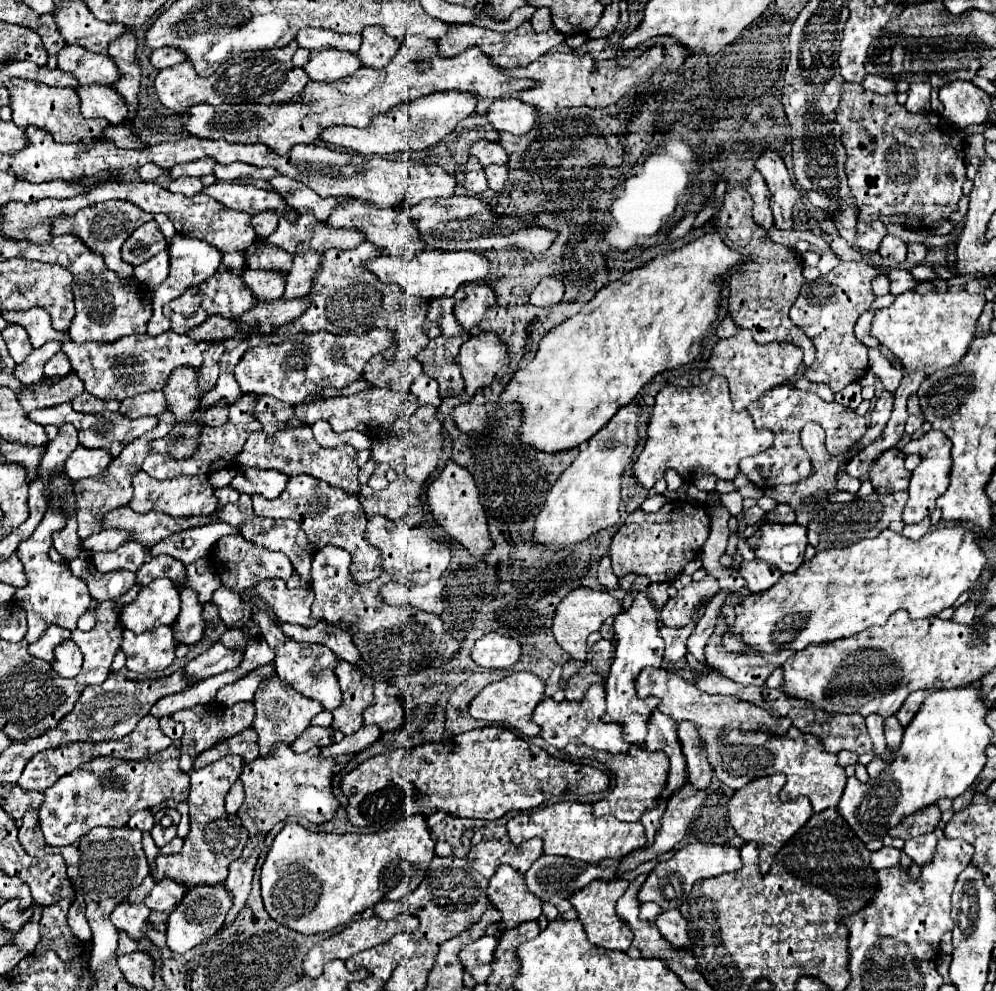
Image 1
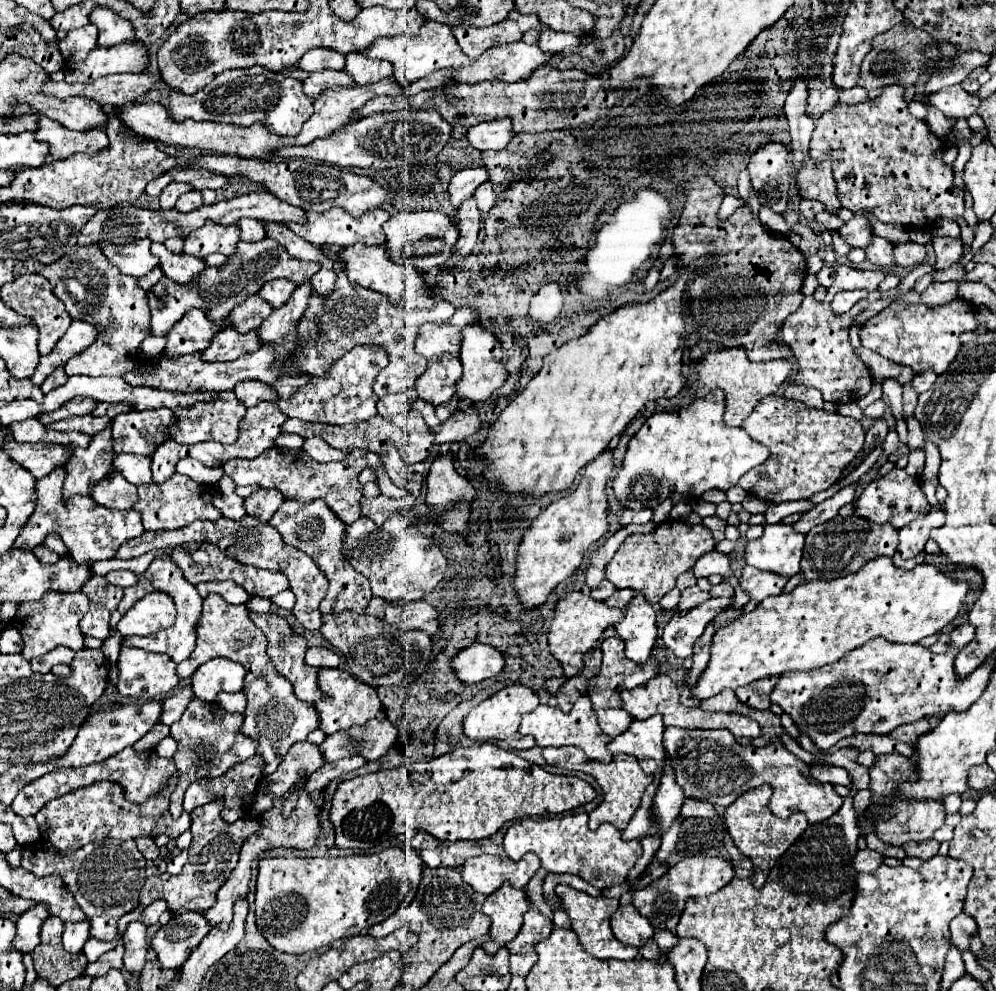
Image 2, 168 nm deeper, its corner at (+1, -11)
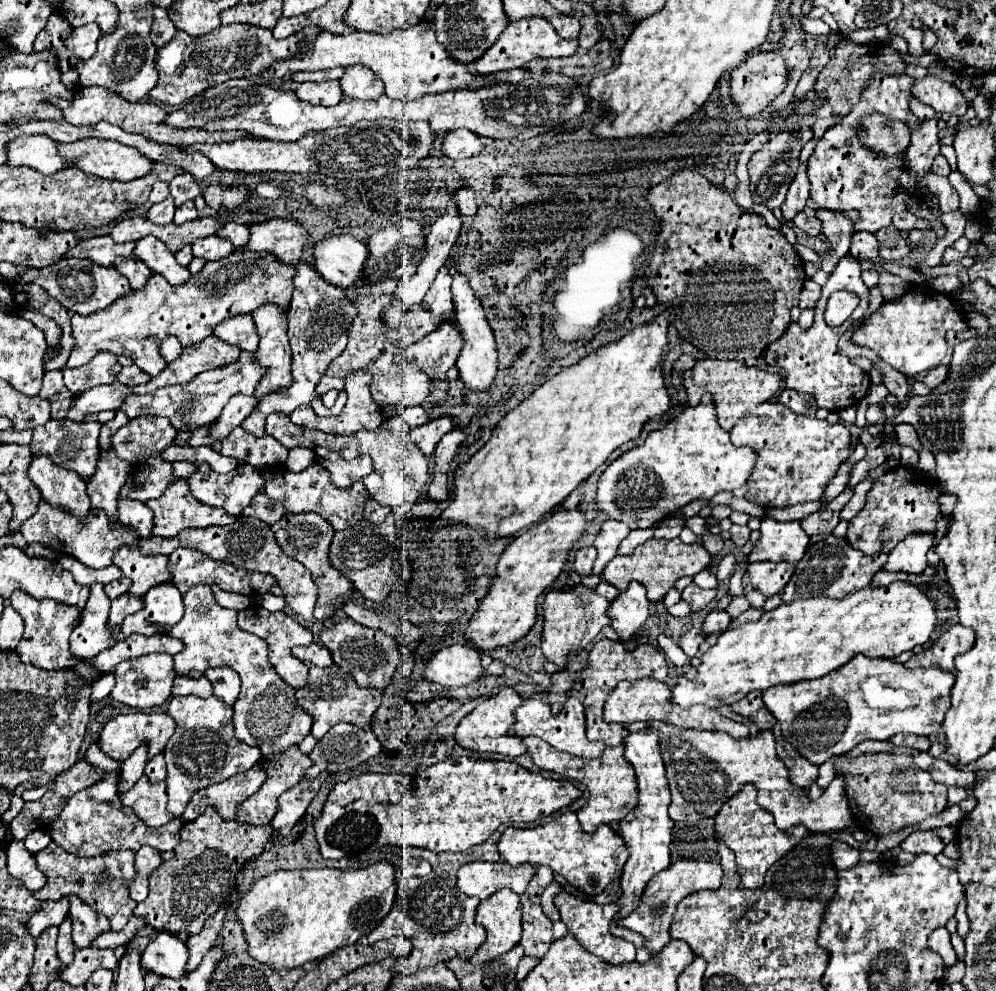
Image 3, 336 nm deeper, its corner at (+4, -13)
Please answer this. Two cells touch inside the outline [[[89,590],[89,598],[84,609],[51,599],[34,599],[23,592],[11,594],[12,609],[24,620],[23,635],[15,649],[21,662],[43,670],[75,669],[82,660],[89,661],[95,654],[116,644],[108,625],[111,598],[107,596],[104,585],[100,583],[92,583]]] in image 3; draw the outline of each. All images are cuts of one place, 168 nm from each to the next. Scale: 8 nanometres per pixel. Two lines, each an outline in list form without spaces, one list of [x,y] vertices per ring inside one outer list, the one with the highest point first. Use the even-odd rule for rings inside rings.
[[[92,583],[89,590],[88,601],[84,609],[81,609],[79,624],[69,639],[69,649],[73,657],[83,661],[91,660],[95,654],[116,644],[108,625],[111,598],[100,583]]]
[[[23,592],[12,593],[10,602],[12,609],[24,620],[23,635],[15,649],[21,662],[43,670],[75,669],[75,666],[80,664],[81,658],[73,657],[70,652],[69,639],[79,624],[81,609],[51,599],[34,599]]]

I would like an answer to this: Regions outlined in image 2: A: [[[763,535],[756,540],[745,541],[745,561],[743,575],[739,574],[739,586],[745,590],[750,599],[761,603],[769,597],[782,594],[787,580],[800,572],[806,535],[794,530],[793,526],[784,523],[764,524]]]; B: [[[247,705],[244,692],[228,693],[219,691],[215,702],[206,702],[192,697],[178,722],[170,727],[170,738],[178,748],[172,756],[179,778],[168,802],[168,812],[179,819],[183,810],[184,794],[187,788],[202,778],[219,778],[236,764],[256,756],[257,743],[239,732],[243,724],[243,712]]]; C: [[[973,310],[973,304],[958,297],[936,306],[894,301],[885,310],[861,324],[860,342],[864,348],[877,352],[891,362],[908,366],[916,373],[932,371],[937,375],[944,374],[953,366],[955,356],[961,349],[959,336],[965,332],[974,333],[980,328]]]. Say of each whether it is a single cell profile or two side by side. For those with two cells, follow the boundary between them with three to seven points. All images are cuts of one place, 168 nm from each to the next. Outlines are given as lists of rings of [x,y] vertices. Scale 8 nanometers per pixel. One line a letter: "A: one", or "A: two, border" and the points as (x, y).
A: two, border (744, 564), (754, 565), (760, 569), (784, 575), (787, 579)
B: two, border (215, 701), (226, 711), (242, 714)
C: one

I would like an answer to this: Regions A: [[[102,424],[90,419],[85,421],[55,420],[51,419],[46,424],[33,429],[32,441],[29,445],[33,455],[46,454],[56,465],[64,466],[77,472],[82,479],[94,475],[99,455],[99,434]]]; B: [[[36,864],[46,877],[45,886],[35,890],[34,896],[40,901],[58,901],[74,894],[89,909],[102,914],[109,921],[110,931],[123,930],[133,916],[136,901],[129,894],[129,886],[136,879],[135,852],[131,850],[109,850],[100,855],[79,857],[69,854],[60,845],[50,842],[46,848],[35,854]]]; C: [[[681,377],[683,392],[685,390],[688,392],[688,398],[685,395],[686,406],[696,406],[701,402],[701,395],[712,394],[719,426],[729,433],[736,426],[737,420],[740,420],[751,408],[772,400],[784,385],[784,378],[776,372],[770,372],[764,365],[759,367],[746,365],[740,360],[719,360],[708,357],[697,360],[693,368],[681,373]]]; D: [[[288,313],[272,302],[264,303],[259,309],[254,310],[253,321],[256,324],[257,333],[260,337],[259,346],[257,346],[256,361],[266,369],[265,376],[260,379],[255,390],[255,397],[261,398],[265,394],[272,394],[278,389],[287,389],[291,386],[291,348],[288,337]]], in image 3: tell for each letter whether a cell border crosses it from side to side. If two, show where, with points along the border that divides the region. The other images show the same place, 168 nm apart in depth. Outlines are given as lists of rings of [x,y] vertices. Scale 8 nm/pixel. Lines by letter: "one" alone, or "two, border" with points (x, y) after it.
A: one
B: one
C: one
D: one

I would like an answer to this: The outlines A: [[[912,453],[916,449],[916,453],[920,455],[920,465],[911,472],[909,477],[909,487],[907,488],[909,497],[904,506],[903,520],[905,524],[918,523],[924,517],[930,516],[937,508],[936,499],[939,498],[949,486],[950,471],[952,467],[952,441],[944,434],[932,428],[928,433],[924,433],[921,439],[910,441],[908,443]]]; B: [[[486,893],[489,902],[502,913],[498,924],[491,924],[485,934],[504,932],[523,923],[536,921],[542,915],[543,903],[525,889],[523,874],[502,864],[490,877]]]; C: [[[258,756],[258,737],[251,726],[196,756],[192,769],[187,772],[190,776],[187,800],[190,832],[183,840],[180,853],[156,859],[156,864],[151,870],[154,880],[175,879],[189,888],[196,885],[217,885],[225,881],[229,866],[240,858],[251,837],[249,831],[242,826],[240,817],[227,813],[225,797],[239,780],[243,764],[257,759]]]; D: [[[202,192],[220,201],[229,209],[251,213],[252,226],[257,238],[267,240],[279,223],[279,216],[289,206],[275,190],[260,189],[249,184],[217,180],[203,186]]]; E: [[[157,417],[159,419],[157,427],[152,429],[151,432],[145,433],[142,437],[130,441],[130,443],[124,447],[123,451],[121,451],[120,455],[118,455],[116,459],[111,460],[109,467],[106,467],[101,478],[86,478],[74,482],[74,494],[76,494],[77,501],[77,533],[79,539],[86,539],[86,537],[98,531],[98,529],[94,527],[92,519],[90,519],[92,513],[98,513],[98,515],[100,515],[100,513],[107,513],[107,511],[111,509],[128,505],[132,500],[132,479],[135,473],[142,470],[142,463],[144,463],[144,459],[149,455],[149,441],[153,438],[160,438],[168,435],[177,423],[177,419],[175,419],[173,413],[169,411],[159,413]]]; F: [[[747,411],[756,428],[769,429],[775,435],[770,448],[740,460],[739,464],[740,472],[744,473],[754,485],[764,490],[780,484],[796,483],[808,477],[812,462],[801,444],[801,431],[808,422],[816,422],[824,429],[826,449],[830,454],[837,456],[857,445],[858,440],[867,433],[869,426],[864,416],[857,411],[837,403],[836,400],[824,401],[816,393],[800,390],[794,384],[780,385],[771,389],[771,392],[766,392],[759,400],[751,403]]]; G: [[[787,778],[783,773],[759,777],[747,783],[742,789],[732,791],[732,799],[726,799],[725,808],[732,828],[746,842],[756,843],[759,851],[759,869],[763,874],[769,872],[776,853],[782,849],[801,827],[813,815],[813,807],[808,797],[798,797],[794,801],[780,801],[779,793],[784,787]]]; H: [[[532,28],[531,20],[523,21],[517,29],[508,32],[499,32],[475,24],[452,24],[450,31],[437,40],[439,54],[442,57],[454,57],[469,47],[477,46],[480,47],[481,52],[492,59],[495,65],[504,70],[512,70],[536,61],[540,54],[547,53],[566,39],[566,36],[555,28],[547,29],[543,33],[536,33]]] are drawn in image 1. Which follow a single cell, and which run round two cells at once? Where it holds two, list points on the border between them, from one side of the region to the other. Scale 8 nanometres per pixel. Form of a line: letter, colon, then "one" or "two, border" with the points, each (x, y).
A: one
B: one
C: two, border (243, 763), (243, 758), (240, 755), (227, 754), (201, 768), (192, 768)
D: two, border (279, 214), (274, 209), (267, 208), (253, 216)
E: one
F: one
G: one
H: one

